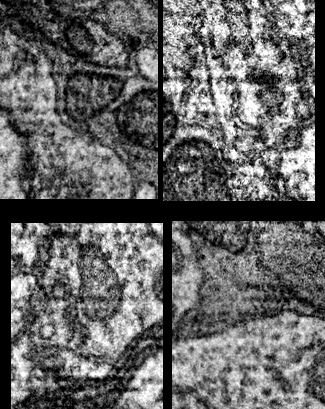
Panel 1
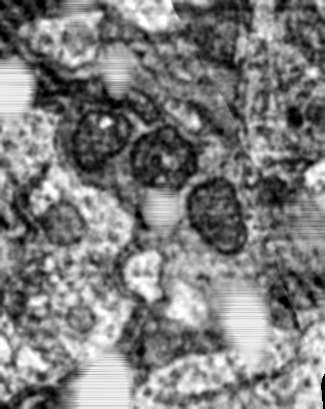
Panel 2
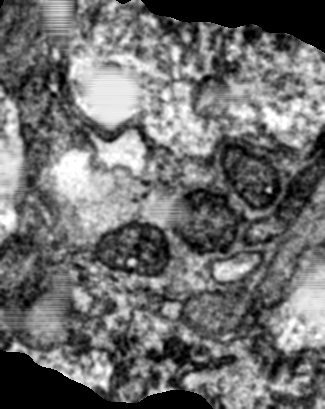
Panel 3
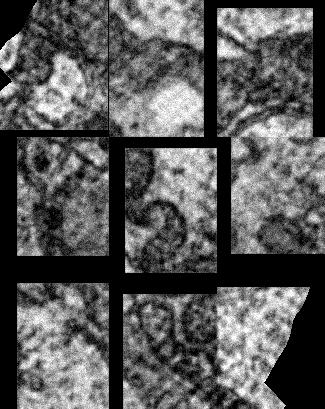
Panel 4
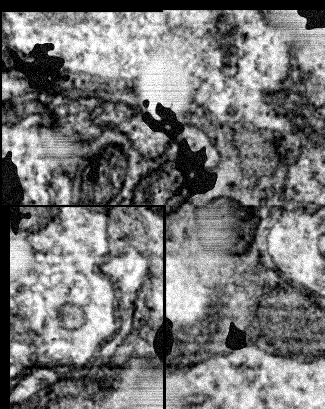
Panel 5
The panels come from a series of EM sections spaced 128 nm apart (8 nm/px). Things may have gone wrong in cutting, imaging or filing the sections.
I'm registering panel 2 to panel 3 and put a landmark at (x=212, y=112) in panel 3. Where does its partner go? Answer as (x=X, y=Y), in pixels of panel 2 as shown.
(x=63, y=214)

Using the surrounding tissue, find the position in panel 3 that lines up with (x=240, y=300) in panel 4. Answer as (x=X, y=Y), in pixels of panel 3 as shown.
(x=249, y=101)

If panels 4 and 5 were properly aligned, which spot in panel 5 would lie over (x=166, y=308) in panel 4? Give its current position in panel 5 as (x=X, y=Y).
(x=146, y=144)

